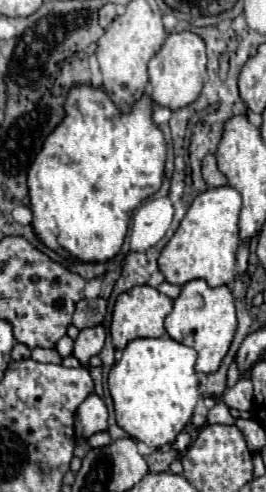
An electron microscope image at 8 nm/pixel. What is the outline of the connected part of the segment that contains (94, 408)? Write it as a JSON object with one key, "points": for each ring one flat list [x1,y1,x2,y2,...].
{"points":[[89,394,89,398,75,412,75,436,89,440,93,434,105,430,107,430,105,402,99,396]]}

